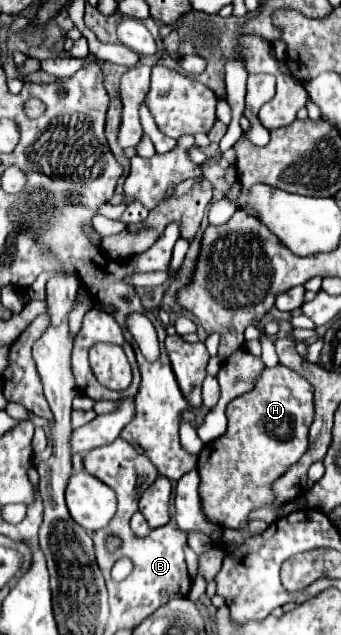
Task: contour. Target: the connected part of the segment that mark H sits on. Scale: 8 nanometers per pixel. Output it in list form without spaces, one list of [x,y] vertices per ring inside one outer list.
[[[278,364],[276,368],[264,368],[254,390],[244,396],[238,396],[228,404],[226,434],[220,436],[216,442],[206,444],[198,456],[202,512],[210,522],[224,528],[244,528],[248,522],[248,514],[254,508],[260,508],[274,500],[270,490],[272,482],[280,478],[292,464],[296,464],[308,448],[308,428],[314,418],[312,392],[314,388],[308,380]]]

